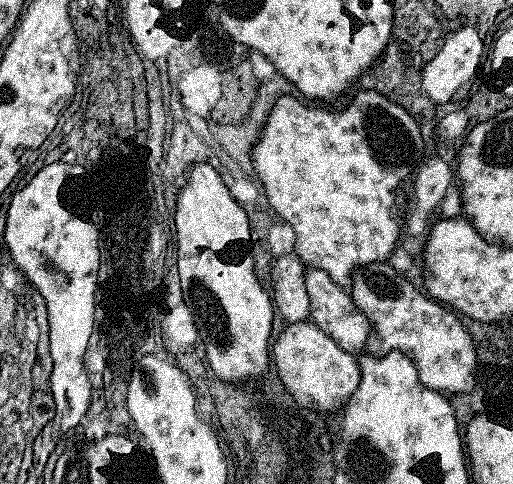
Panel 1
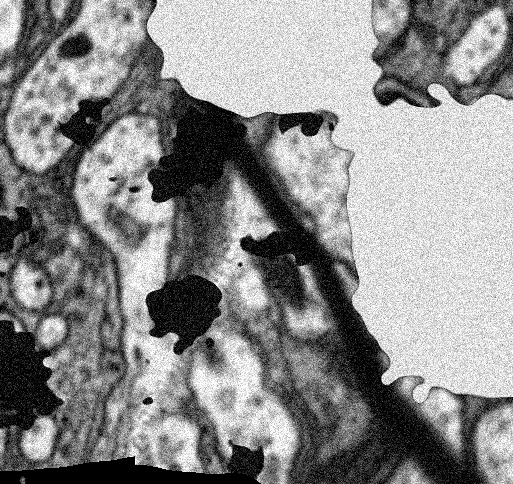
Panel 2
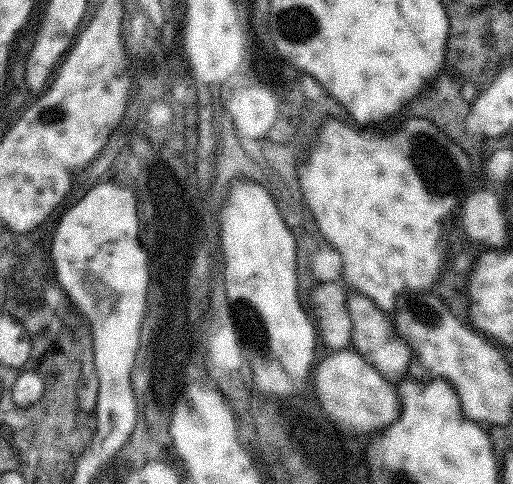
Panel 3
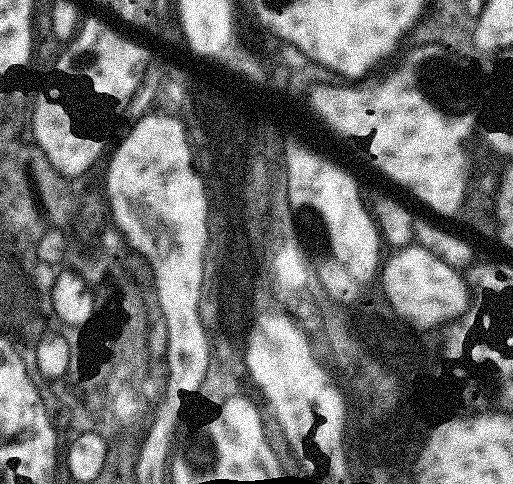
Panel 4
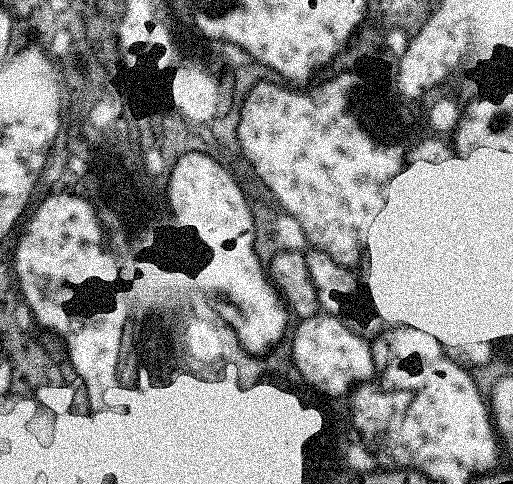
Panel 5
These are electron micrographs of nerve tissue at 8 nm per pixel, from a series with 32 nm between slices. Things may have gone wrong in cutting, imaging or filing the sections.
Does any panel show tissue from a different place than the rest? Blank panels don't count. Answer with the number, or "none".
none

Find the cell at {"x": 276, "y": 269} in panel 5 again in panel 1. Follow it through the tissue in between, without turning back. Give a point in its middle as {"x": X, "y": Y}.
{"x": 288, "y": 272}

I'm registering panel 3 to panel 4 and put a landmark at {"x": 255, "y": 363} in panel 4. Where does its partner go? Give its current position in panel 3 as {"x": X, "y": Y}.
{"x": 181, "y": 435}

